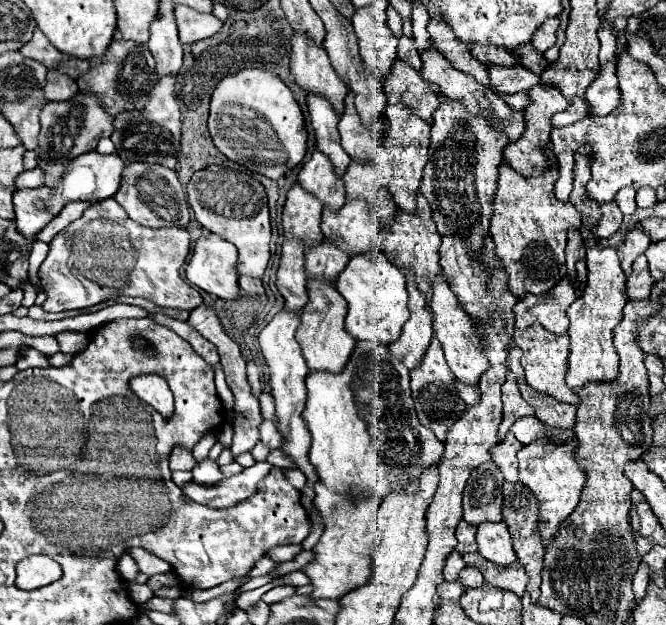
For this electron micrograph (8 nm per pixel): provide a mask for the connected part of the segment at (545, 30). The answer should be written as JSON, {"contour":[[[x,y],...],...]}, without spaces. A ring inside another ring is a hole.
{"contour":[[[556,18],[554,20],[546,20],[546,24],[542,28],[538,28],[534,38],[531,39],[534,50],[544,52],[550,46],[554,46],[556,44],[556,30],[558,30],[558,26],[560,26],[560,20],[556,20]]]}

